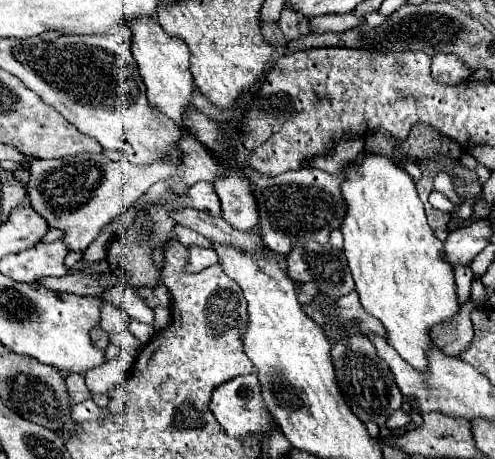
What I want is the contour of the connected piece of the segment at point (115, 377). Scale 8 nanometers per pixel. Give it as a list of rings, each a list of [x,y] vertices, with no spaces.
[[[120,352],[120,356],[116,356],[114,360],[104,362],[102,366],[90,370],[84,376],[86,386],[96,394],[108,394],[124,378],[124,374],[132,368],[132,364],[134,364],[134,358],[126,352]]]

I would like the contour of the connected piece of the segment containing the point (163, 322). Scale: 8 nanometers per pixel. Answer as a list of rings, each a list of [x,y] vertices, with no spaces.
[[[154,306],[154,328],[160,330],[160,328],[166,328],[168,324],[172,322],[170,318],[170,308],[168,306]]]

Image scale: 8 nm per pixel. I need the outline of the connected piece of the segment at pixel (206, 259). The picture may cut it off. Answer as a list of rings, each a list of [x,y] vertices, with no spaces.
[[[188,246],[188,262],[184,266],[186,272],[200,272],[212,264],[218,264],[218,256],[212,248]]]

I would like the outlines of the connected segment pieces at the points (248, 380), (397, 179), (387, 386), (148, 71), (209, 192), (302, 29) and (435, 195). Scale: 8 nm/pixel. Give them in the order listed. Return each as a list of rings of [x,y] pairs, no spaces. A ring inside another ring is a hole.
[[[256,374],[236,376],[236,378],[230,378],[228,382],[216,386],[216,390],[212,392],[210,410],[216,416],[216,420],[220,422],[220,426],[224,428],[224,432],[232,438],[248,438],[248,436],[256,434],[262,440],[264,434],[268,430],[272,430],[272,426],[274,426],[274,420],[268,414],[264,398],[260,394],[260,384],[258,384]]]
[[[364,152],[356,162],[350,162],[346,170],[350,172],[344,172],[346,180],[340,186],[342,198],[346,202],[346,216],[340,224],[340,232],[344,236],[342,250],[352,270],[360,302],[366,312],[376,316],[386,326],[386,340],[392,344],[392,348],[410,366],[424,372],[428,368],[426,352],[436,348],[428,336],[430,326],[450,322],[450,318],[460,310],[456,300],[454,270],[448,262],[442,260],[442,242],[428,226],[424,204],[416,192],[414,180],[402,166],[398,166],[388,156]]]
[[[358,334],[348,338],[346,342],[338,342],[332,346],[332,362],[334,362],[334,370],[336,370],[336,378],[340,384],[340,390],[344,394],[344,400],[348,402],[348,406],[352,408],[352,412],[362,420],[370,420],[376,422],[378,426],[384,426],[386,418],[390,416],[390,412],[402,408],[402,394],[396,388],[394,376],[388,370],[388,366],[378,358],[374,344]]]
[[[136,18],[136,22],[124,22],[132,30],[132,54],[138,62],[140,76],[148,88],[150,104],[158,106],[162,114],[172,118],[182,126],[182,114],[192,104],[192,72],[190,72],[190,52],[188,46],[162,30],[156,18]]]
[[[200,182],[198,186],[192,186],[186,198],[176,198],[176,200],[170,202],[170,206],[172,208],[174,206],[190,206],[190,208],[196,208],[196,210],[204,210],[210,216],[222,216],[220,198],[214,192],[212,184],[208,184],[208,182]]]
[[[284,8],[284,10],[282,10],[282,18],[280,18],[280,22],[278,22],[278,28],[280,28],[280,32],[284,34],[286,44],[310,32],[308,20],[310,20],[310,18],[302,16],[300,12],[294,12],[294,10],[290,10],[290,8]]]
[[[432,192],[428,200],[430,200],[430,204],[432,204],[434,208],[438,208],[438,210],[442,210],[442,212],[454,212],[454,210],[456,210],[456,206],[454,206],[444,194],[440,194],[440,192]]]

